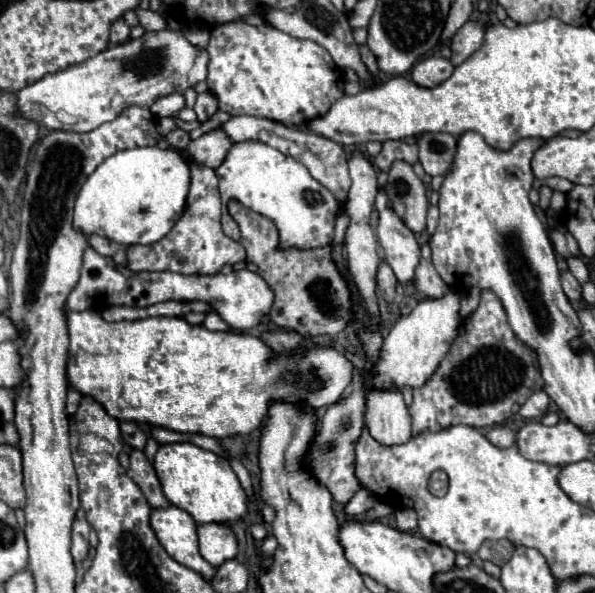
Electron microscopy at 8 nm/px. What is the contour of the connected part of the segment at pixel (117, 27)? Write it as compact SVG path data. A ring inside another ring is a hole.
M119 18L111 24L111 44L121 44L125 40L129 40L129 26Z

